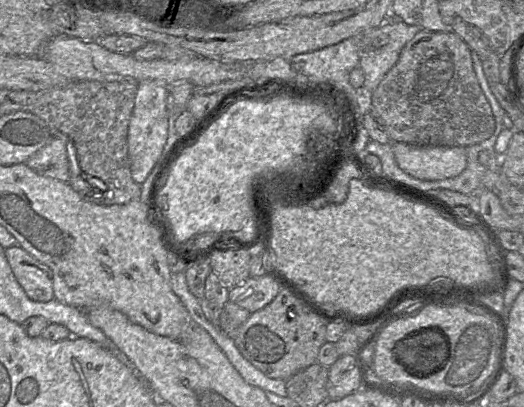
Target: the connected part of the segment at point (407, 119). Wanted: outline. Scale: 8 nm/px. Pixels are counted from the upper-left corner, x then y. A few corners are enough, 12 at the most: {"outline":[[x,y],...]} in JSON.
{"outline":[[421,29],[368,96],[390,142],[467,147],[495,119],[453,31]]}

